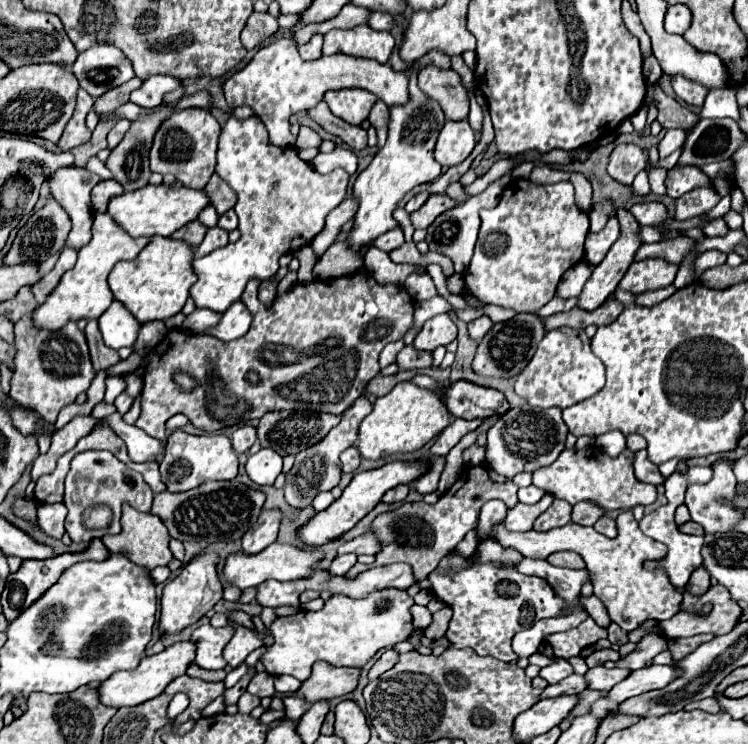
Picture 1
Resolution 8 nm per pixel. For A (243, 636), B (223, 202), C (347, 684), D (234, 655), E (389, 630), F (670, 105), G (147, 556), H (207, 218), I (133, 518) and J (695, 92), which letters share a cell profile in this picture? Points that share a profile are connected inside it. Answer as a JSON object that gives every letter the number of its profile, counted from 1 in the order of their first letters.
{"A":1,"B":2,"C":3,"D":1,"E":4,"F":5,"G":6,"H":7,"I":6,"J":8}

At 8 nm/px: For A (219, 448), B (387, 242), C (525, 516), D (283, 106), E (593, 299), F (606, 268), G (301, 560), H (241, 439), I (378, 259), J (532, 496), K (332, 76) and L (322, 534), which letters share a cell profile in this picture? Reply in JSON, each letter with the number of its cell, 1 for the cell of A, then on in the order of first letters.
{"A":1,"B":2,"C":3,"D":4,"E":5,"F":5,"G":6,"H":7,"I":8,"J":9,"K":4,"L":10}

